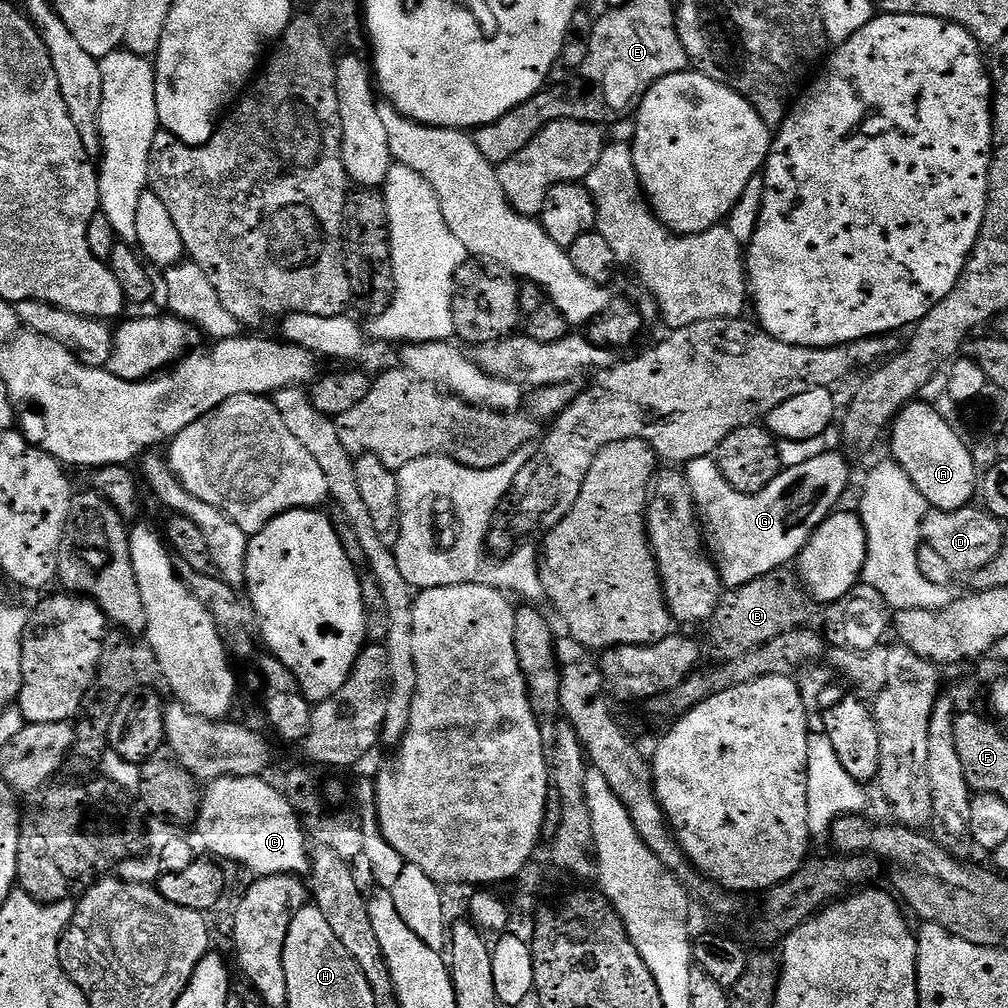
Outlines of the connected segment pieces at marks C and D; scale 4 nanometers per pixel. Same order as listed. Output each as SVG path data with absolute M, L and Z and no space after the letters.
M227 776L211 781L203 791L194 829L213 857L238 862L257 877L307 875L311 871L307 833L283 791L266 781L258 776Z
M980 506L959 508L953 512L929 510L924 519L922 540L923 543L934 546L936 553L946 561L946 566L952 568L953 573L971 574L994 562L1001 548L1005 547L1004 528L1001 521Z

